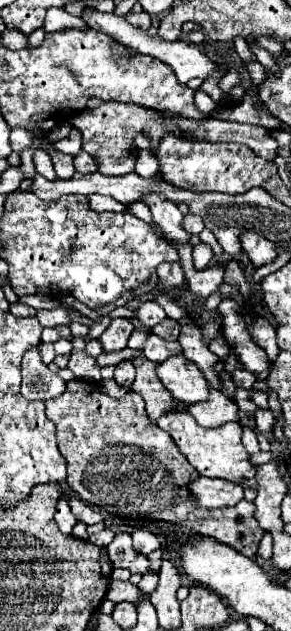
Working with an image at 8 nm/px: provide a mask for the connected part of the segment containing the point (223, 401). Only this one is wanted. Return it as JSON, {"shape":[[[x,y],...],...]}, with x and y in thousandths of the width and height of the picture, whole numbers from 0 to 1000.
{"shape":[[[753,616],[718,623],[718,635],[649,642],[643,655],[656,655],[698,677],[753,677],[780,667],[821,667],[814,639],[780,626],[766,626]]]}

